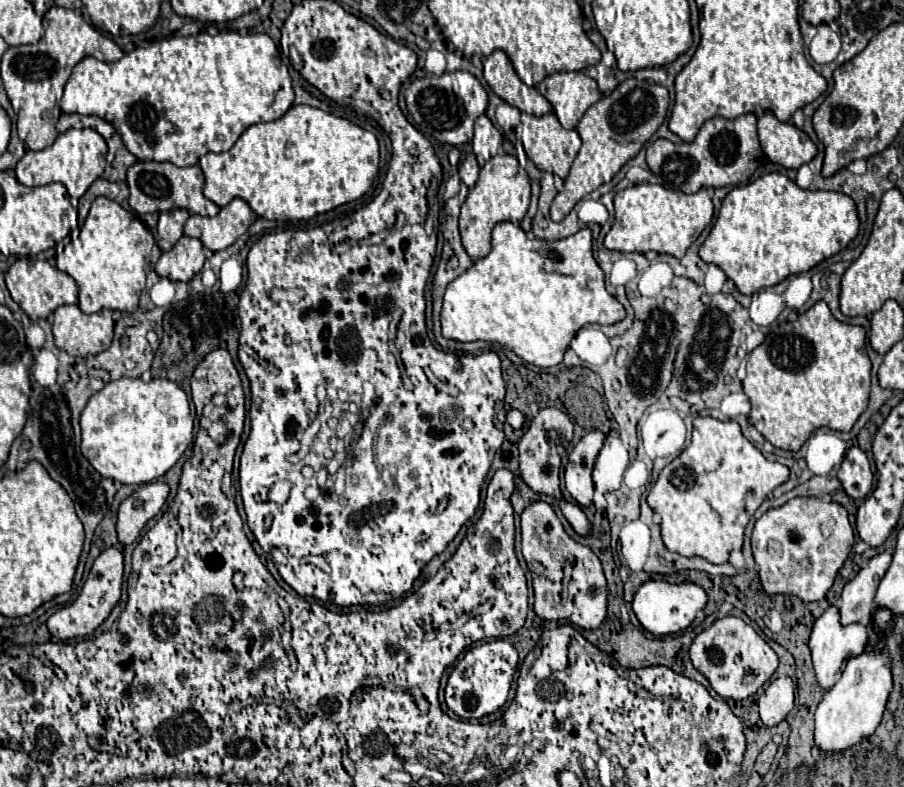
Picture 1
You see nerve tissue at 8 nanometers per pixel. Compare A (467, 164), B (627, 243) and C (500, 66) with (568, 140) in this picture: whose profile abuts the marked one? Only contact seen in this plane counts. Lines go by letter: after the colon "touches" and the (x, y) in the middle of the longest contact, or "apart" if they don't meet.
A: apart
B: apart
C: touches (536, 115)

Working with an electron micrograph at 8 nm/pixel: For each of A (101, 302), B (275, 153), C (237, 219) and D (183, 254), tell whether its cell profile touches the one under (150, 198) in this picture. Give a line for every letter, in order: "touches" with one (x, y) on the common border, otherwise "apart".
A: touches (136, 213)
B: touches (203, 188)
C: touches (206, 215)
D: apart

